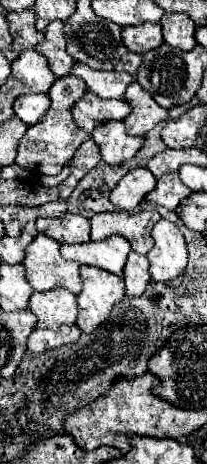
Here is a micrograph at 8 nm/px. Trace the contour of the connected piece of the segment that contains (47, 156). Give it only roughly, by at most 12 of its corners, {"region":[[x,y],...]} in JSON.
{"region":[[60,77],[18,145],[18,167],[58,175],[90,133],[72,117],[86,83]]}

